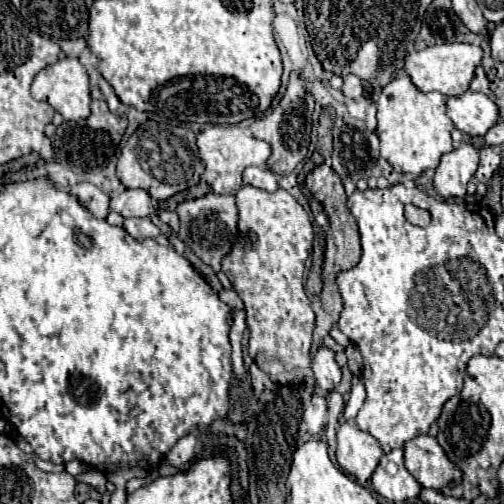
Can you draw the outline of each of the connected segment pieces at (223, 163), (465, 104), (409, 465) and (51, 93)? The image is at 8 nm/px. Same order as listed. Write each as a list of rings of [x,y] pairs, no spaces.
[[[217,124],[207,128],[207,130],[203,130],[203,132],[199,132],[197,134],[197,146],[199,146],[199,158],[201,158],[203,166],[205,166],[203,180],[213,188],[215,194],[235,194],[241,188],[243,170],[247,166],[261,166],[271,156],[271,146],[267,142],[253,138],[247,128],[239,128],[237,124]]]
[[[483,92],[461,94],[459,98],[447,98],[447,116],[455,128],[469,136],[485,136],[485,132],[499,122],[499,110],[491,98]]]
[[[417,436],[405,446],[405,468],[423,486],[443,492],[449,484],[459,484],[463,474],[451,466],[447,454],[433,436]]]
[[[61,58],[57,60],[53,66],[43,68],[33,84],[31,84],[31,96],[35,100],[47,102],[49,106],[53,106],[53,110],[57,110],[65,120],[83,120],[89,116],[89,104],[91,104],[91,96],[89,96],[89,76],[87,70],[83,68],[83,64],[77,58]]]

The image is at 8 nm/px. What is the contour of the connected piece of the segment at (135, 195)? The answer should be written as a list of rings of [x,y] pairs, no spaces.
[[[125,190],[111,196],[111,212],[129,216],[149,216],[153,212],[153,200],[145,190]]]

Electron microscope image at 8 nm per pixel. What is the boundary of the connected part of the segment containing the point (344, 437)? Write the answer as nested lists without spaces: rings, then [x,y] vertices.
[[[341,422],[337,430],[337,462],[361,486],[369,482],[381,456],[383,450],[371,434],[361,432],[355,424]]]

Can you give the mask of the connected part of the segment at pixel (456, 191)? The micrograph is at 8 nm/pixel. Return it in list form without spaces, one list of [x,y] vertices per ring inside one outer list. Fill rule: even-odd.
[[[461,144],[457,150],[441,156],[431,186],[443,198],[463,198],[467,182],[475,176],[477,166],[479,154],[473,144]]]

